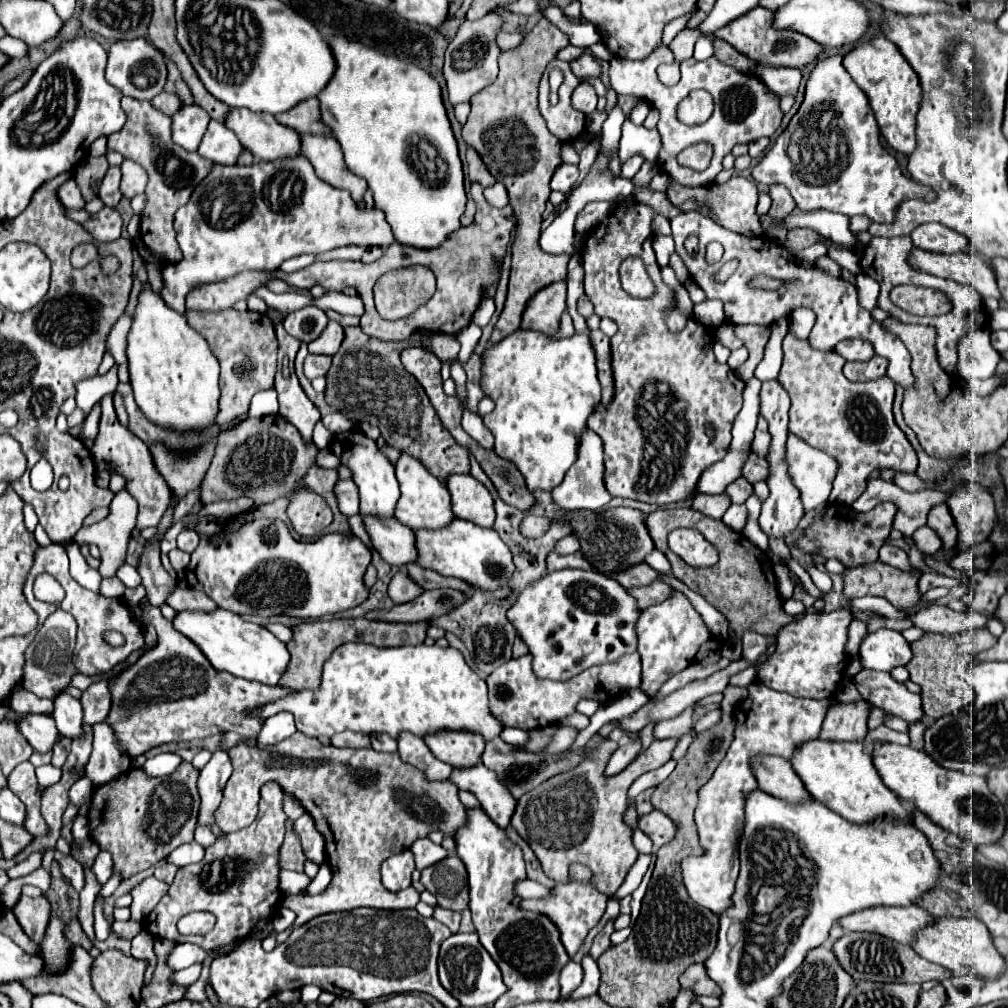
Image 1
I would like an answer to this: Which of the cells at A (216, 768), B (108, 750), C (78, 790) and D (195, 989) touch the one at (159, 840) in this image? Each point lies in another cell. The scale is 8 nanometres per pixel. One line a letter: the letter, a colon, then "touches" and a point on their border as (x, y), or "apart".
A: touches (200, 798)
B: touches (114, 778)
C: touches (91, 793)
D: apart

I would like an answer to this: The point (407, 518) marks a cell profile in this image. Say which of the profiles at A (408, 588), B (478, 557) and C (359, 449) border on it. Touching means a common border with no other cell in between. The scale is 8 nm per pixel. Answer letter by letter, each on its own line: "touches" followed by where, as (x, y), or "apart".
A: apart
B: touches (436, 529)
C: touches (399, 490)

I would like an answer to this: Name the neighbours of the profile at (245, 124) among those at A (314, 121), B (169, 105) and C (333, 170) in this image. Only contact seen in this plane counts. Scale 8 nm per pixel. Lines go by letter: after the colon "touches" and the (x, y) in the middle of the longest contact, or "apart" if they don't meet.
A: touches (287, 125)
B: apart
C: touches (301, 144)

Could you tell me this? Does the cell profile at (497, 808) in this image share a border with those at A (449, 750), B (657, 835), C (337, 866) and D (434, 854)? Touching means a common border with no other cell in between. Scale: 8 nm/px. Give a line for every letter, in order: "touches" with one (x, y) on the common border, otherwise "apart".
A: touches (466, 767)
B: apart
C: touches (453, 783)
D: apart

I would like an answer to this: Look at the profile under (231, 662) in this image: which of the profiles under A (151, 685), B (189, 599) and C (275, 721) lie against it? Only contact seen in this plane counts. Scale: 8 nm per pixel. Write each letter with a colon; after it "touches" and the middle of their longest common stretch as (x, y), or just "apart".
A: touches (211, 663)
B: touches (197, 610)
C: apart

